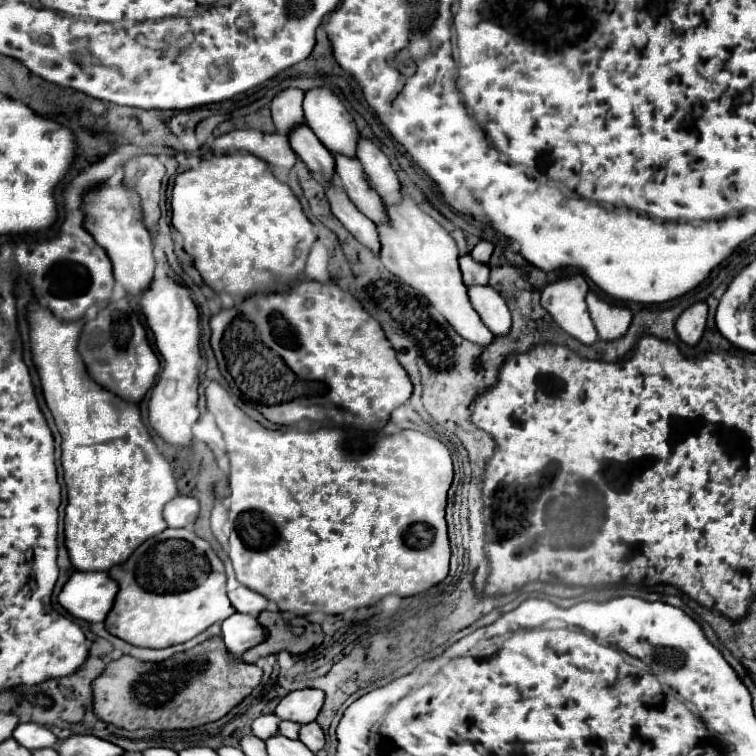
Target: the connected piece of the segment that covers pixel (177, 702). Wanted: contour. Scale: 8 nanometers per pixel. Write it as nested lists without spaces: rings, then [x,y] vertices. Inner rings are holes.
[[[221,636],[209,638],[201,642],[199,646],[191,648],[189,652],[179,652],[163,662],[143,662],[133,656],[123,656],[119,660],[113,660],[107,664],[105,672],[93,682],[93,694],[95,694],[95,714],[109,724],[115,724],[125,730],[137,730],[137,728],[155,728],[155,730],[187,730],[195,726],[203,726],[207,722],[215,722],[223,718],[233,706],[237,706],[251,690],[259,684],[263,670],[255,664],[245,664],[237,656],[233,656]],[[185,702],[191,702],[191,708],[183,712],[183,718],[179,718],[179,708],[185,708]]]

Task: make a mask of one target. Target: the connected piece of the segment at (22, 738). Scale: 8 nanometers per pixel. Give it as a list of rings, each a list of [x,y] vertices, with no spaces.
[[[27,722],[27,724],[19,724],[13,732],[13,738],[25,746],[27,750],[39,750],[39,748],[49,748],[53,744],[59,742],[59,738],[47,728],[47,726],[41,726],[41,724],[35,724],[35,722]]]

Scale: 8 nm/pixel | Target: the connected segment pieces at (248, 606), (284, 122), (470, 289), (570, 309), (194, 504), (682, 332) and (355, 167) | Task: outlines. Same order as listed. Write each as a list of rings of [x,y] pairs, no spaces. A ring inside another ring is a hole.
[[[239,586],[235,590],[229,592],[229,600],[233,604],[233,608],[237,612],[247,612],[251,616],[259,616],[259,612],[263,612],[269,604],[269,600],[245,586]]]
[[[285,88],[271,100],[271,114],[279,134],[289,134],[289,130],[303,122],[303,90]]]
[[[489,284],[487,286],[467,286],[467,294],[469,294],[473,308],[481,316],[483,324],[495,336],[507,334],[507,330],[511,326],[511,312],[509,312],[503,296]]]
[[[581,274],[559,278],[543,288],[541,306],[567,334],[583,344],[593,344],[597,340],[597,328],[585,304],[587,290],[589,284]]]
[[[175,496],[163,510],[169,528],[187,528],[197,520],[199,502],[193,496]]]
[[[695,302],[689,308],[685,308],[683,314],[677,318],[675,330],[685,344],[695,346],[703,336],[705,320],[707,320],[707,302]]]
[[[333,154],[335,158],[335,180],[339,182],[339,186],[343,186],[343,190],[347,192],[347,196],[351,198],[351,202],[373,222],[387,222],[387,216],[383,214],[383,202],[375,190],[375,186],[371,184],[369,176],[365,174],[361,162],[357,158],[349,158],[345,154]]]

